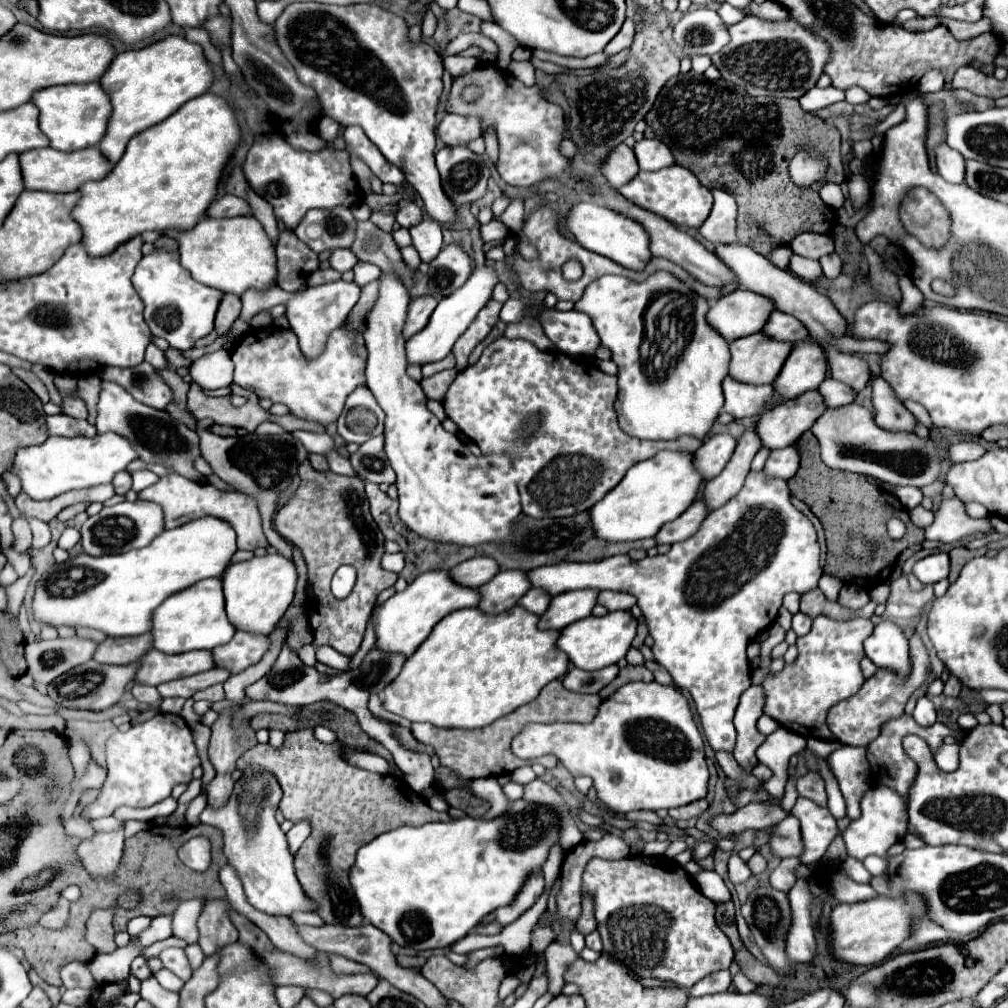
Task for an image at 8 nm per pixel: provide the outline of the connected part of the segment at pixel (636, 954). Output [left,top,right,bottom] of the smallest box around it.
[583,857,733,989]

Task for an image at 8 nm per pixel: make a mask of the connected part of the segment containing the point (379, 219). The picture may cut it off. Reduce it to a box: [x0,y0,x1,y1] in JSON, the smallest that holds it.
[371,213,395,233]

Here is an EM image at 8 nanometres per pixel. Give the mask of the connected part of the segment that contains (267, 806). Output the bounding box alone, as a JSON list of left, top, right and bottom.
[199,767,315,915]

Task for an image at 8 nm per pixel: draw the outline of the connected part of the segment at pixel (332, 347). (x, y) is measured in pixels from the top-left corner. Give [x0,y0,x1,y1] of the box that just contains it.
[231,281,377,425]

